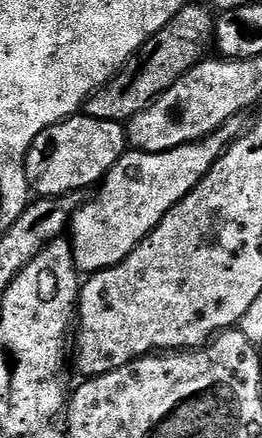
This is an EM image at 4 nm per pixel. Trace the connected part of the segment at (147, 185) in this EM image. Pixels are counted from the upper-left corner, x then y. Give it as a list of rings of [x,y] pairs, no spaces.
[[[235,121],[227,123],[212,135],[198,139],[196,143],[186,143],[177,149],[169,149],[165,153],[145,153],[134,149],[125,152],[117,161],[117,165],[113,165],[113,169],[109,169],[109,173],[104,177],[98,188],[99,196],[96,199],[88,198],[71,218],[69,242],[71,252],[75,255],[75,266],[80,272],[104,271],[110,267],[116,267],[118,263],[123,263],[125,257],[129,257],[129,253],[133,253],[138,243],[159,224],[161,217],[165,217],[165,213],[169,213],[169,209],[173,209],[177,201],[184,199],[203,180],[205,173],[209,173],[212,165],[239,138],[241,127],[237,124],[238,122]]]

